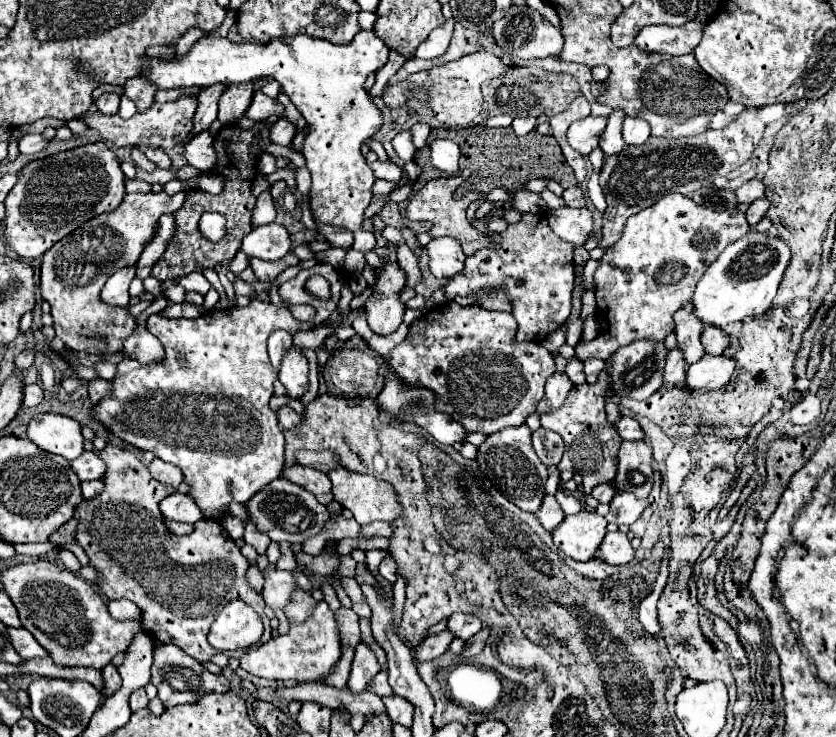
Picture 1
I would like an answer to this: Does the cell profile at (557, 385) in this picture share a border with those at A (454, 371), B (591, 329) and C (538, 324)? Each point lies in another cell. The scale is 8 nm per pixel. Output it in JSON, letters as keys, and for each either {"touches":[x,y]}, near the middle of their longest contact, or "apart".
{"A":{"touches":[543,390]},"B":"apart","C":"apart"}

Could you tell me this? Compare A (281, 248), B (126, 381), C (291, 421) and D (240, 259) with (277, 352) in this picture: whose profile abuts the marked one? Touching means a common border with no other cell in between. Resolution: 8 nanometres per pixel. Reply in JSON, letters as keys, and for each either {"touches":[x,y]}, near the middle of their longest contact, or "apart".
{"A":"apart","B":{"touches":[267,342]},"C":"apart","D":"apart"}

